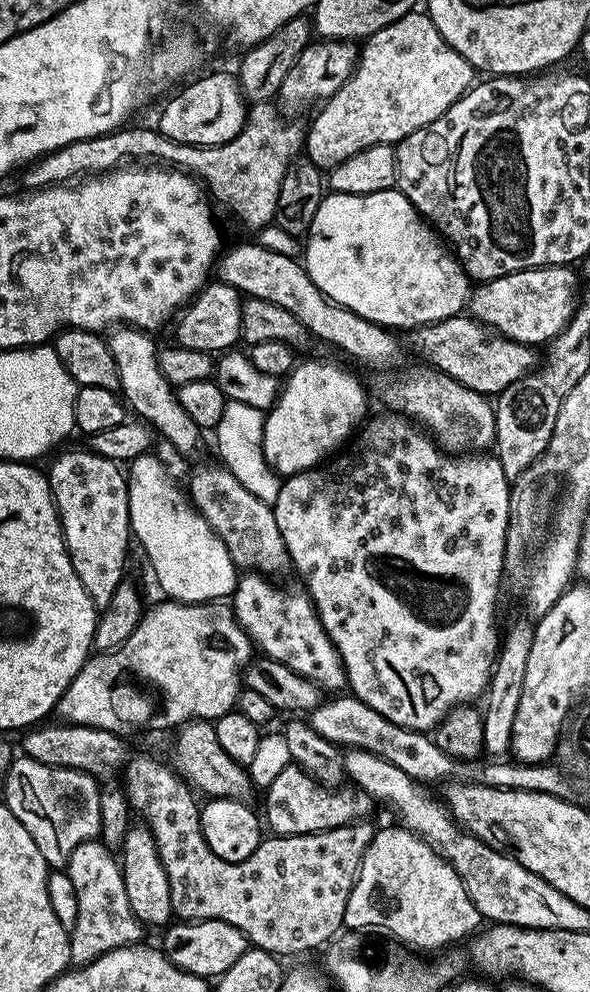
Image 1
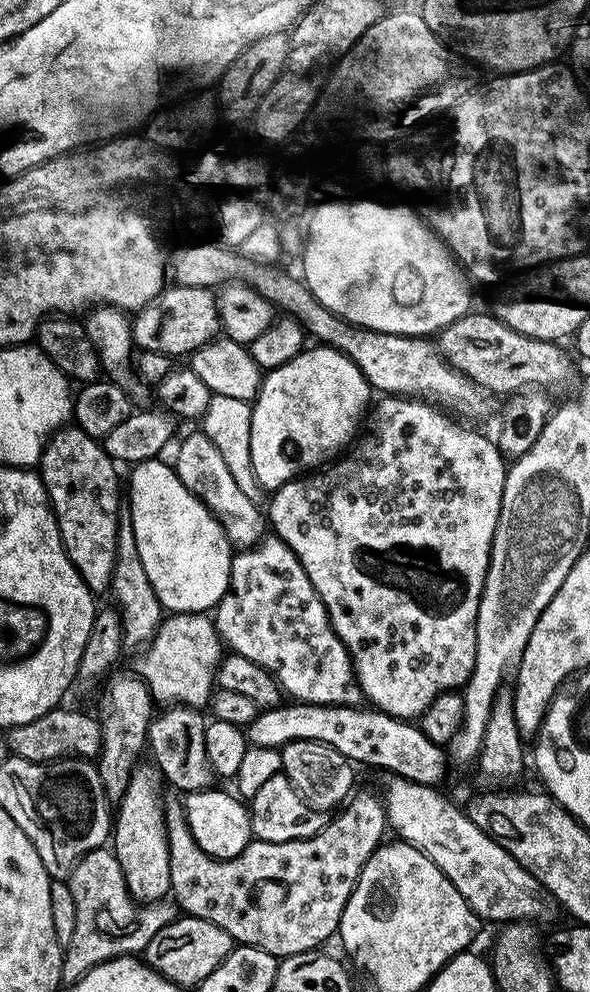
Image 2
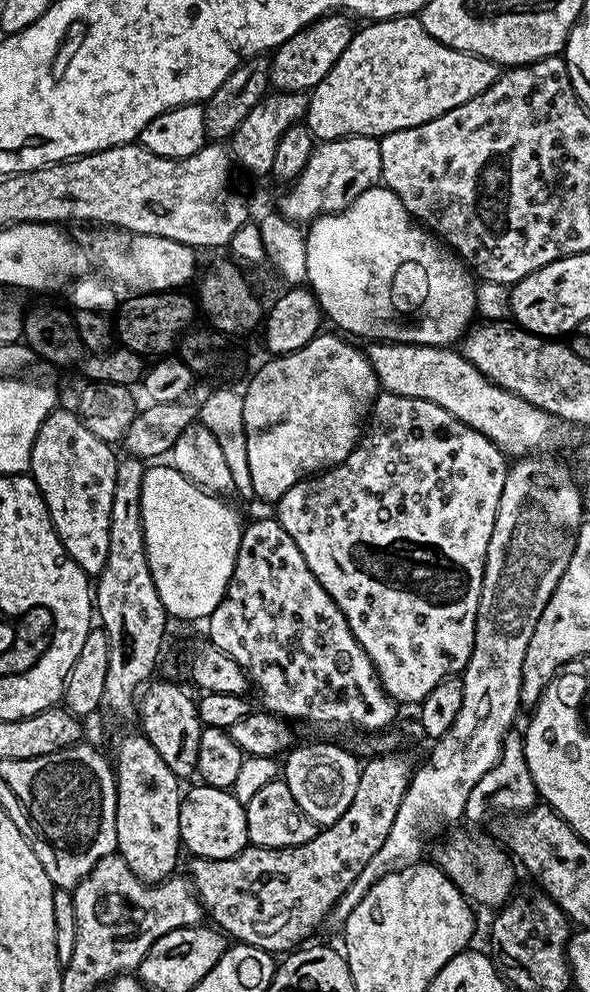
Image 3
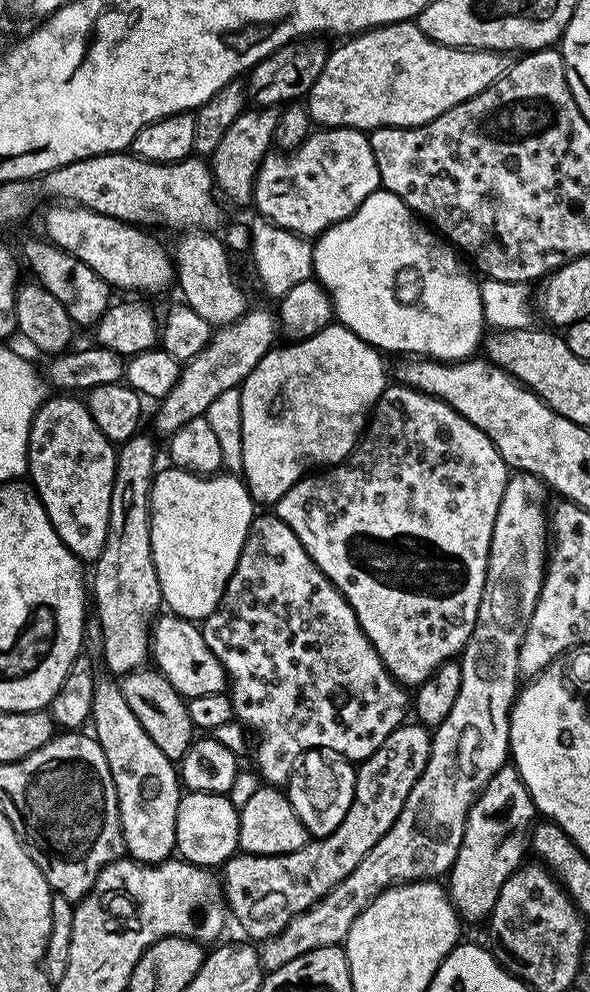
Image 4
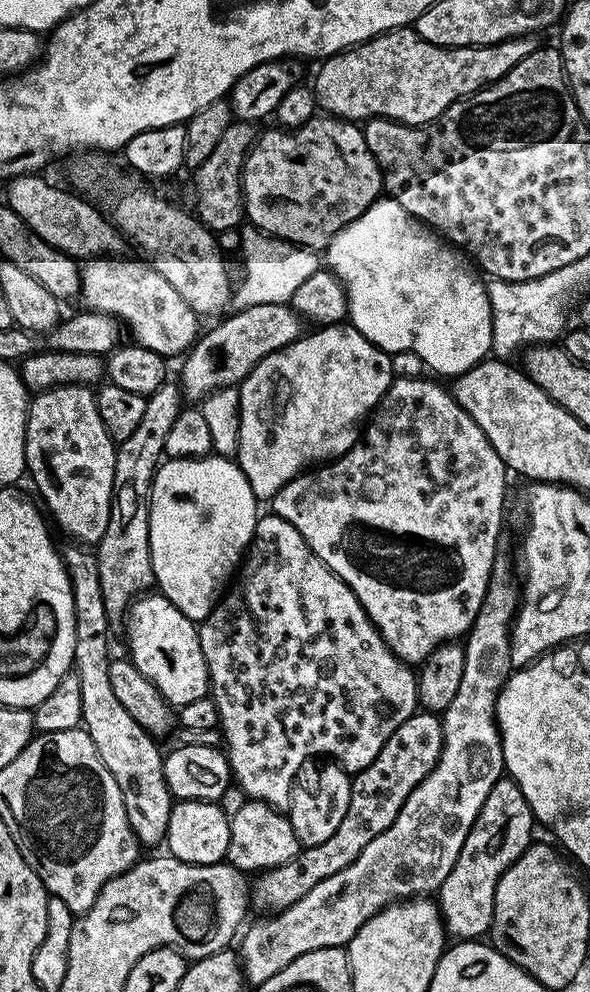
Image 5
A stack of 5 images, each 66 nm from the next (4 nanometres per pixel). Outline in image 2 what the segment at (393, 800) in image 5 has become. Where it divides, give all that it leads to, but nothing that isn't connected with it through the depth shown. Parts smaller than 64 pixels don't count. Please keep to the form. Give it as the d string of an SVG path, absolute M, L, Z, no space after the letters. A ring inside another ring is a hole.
M368 792L361 796L353 795L346 807L332 817L332 824L302 840L266 842L253 839L246 850L242 850L242 854L234 859L216 860L204 853L198 842L194 842L188 829L188 821L184 818L183 807L179 803L170 806L168 804L166 823L170 850L171 899L178 905L181 913L214 922L214 926L222 926L222 930L226 930L237 945L261 948L277 958L319 949L331 936L333 939L337 935L344 907L356 888L364 863L372 857L372 851L380 847L385 839L384 832L386 833L386 813L379 795L371 796Z

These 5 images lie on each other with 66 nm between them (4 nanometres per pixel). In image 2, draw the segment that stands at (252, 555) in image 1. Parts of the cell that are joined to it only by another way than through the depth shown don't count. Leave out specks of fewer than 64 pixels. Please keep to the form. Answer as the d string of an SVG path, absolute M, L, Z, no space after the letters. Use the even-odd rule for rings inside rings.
M196 430L181 442L180 449L176 452L176 460L174 459L174 467L182 486L186 486L190 494L198 497L216 515L233 549L252 548L264 539L266 516L262 508L259 508L261 505L257 501L246 498L246 494L242 494L242 489L230 475L230 469L227 468L222 453L218 451L218 446L210 442L210 438L204 431Z

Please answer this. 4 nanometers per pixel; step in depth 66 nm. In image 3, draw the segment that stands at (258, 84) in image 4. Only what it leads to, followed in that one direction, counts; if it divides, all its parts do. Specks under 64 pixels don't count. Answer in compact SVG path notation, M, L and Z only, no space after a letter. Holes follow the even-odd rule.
M329 14L312 24L307 24L298 34L294 34L286 42L282 42L271 53L268 66L268 83L277 92L311 93L312 89L330 74L334 62L350 46L354 31L353 21L344 14Z

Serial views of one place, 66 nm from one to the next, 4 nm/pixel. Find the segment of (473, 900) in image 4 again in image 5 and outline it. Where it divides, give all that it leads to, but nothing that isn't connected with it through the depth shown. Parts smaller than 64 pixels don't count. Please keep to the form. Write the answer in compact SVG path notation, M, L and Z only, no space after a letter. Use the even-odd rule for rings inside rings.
M502 778L490 790L486 802L482 802L482 810L470 830L466 834L466 842L462 842L462 850L458 854L458 862L454 862L454 870L446 874L442 886L438 890L438 907L440 917L444 919L444 931L457 941L476 940L489 931L494 918L494 890L502 878L502 874L534 843L532 836L534 817L522 790L511 778Z

